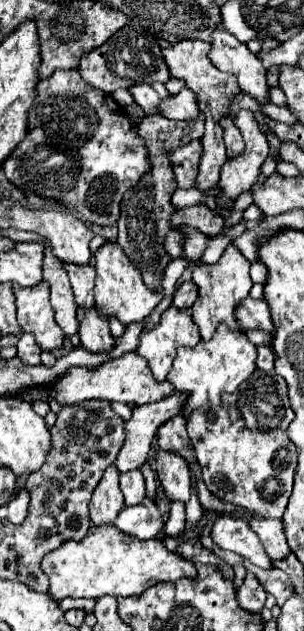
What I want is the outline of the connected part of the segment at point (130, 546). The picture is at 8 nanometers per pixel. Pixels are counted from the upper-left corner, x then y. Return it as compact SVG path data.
M95 525L89 529L89 535L83 541L67 541L59 549L51 551L43 559L41 567L49 577L49 595L55 601L61 601L63 597L99 599L105 595L141 595L145 589L157 585L159 581L197 579L195 563L167 551L163 539L141 541L133 539L133 535L117 531L117 527Z

